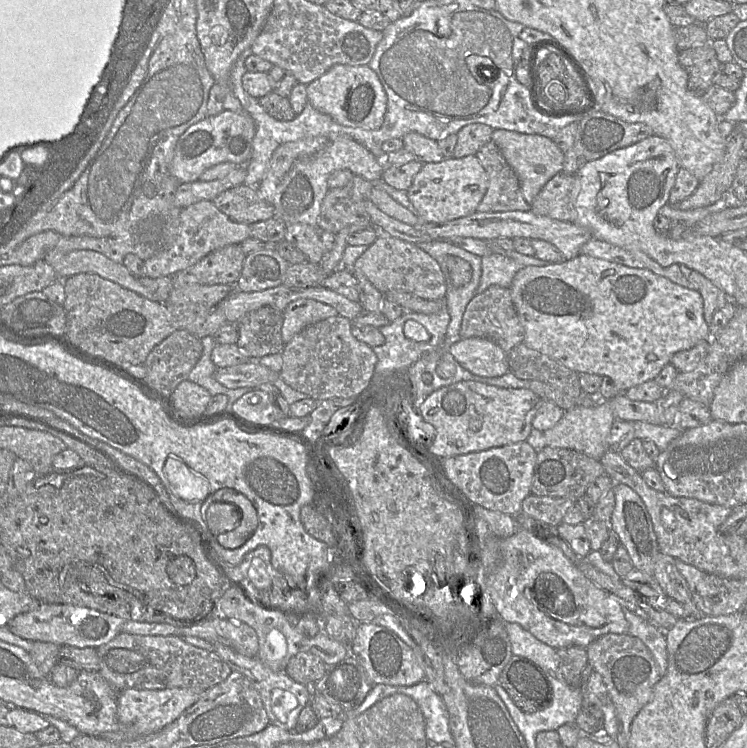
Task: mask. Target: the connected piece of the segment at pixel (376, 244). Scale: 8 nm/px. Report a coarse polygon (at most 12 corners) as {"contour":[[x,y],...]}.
{"contour":[[379,232],[354,267],[383,294],[441,300],[439,263]]}

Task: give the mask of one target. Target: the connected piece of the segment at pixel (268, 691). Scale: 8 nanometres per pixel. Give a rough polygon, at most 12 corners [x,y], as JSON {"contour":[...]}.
{"contour":[[213,643],[259,692],[270,723],[296,732],[312,687],[258,657]]}

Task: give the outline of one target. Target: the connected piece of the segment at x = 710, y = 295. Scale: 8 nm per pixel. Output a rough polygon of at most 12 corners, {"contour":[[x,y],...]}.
{"contour":[[679,266],[698,287],[704,320],[711,329],[715,312],[730,300],[700,273]]}

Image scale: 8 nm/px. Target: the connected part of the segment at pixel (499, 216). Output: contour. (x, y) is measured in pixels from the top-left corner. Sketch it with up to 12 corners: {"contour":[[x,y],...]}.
{"contour":[[529,211],[475,212],[423,222],[435,240],[526,238],[570,260],[593,238],[573,222]]}

